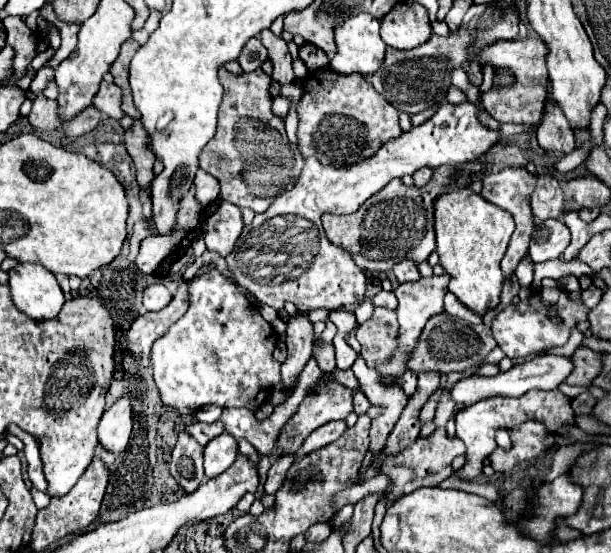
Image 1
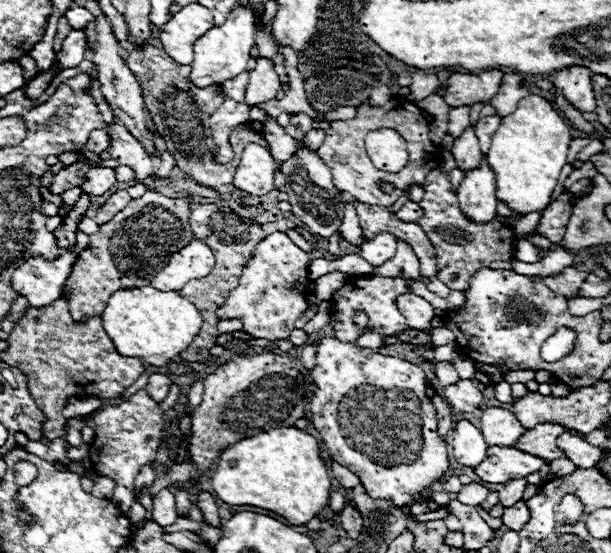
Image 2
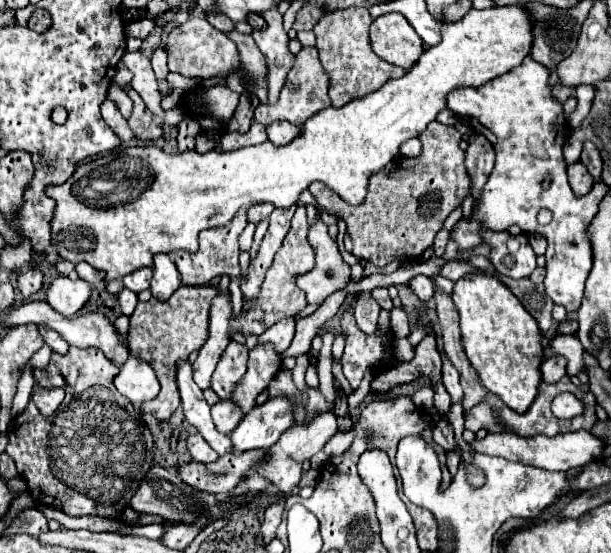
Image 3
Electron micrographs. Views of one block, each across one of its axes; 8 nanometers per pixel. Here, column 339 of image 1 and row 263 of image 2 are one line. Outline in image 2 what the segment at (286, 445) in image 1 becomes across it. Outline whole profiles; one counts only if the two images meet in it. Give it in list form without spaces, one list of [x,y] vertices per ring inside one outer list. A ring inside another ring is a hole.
[[[398,240],[397,250],[394,258],[390,262],[385,262],[382,266],[375,267],[380,270],[378,274],[385,277],[400,278],[420,278],[420,262],[416,258],[416,254],[412,252],[412,248]]]

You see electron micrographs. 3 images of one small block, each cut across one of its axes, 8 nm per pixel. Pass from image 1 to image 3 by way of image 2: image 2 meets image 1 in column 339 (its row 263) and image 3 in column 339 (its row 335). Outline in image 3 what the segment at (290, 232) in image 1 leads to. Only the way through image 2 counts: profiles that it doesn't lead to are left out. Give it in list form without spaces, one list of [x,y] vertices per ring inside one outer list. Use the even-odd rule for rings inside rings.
[[[320,216],[314,220],[314,224],[308,230],[308,242],[314,248],[316,266],[310,272],[306,272],[306,274],[296,276],[294,282],[306,294],[306,302],[308,304],[318,304],[320,306],[332,292],[344,290],[350,284],[350,266],[344,262],[344,258],[340,254],[340,248],[338,248],[338,242],[328,234],[328,224],[324,224],[320,220]]]

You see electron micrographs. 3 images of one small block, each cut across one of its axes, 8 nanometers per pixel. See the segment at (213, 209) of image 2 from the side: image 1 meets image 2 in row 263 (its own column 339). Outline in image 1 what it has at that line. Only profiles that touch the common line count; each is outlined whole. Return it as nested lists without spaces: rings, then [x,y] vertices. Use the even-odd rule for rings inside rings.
[[[440,166],[434,170],[432,180],[422,188],[404,186],[402,180],[392,180],[378,194],[370,196],[370,200],[366,200],[354,214],[324,214],[322,226],[328,240],[346,250],[354,258],[356,266],[366,272],[388,272],[394,264],[410,254],[416,264],[424,262],[436,248],[434,200],[446,190],[446,184],[452,186],[450,180],[456,168],[458,166]]]

